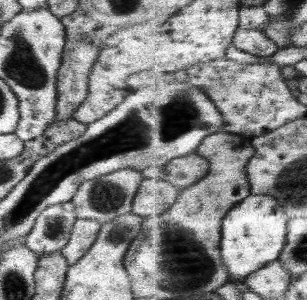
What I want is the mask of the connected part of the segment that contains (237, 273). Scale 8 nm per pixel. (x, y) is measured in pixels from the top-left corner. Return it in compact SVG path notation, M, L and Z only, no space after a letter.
M252 194L251 198L240 203L227 216L223 228L222 255L230 271L232 282L247 281L270 263L280 260L284 247L288 245L288 225L290 215L284 211L284 205L272 195Z

